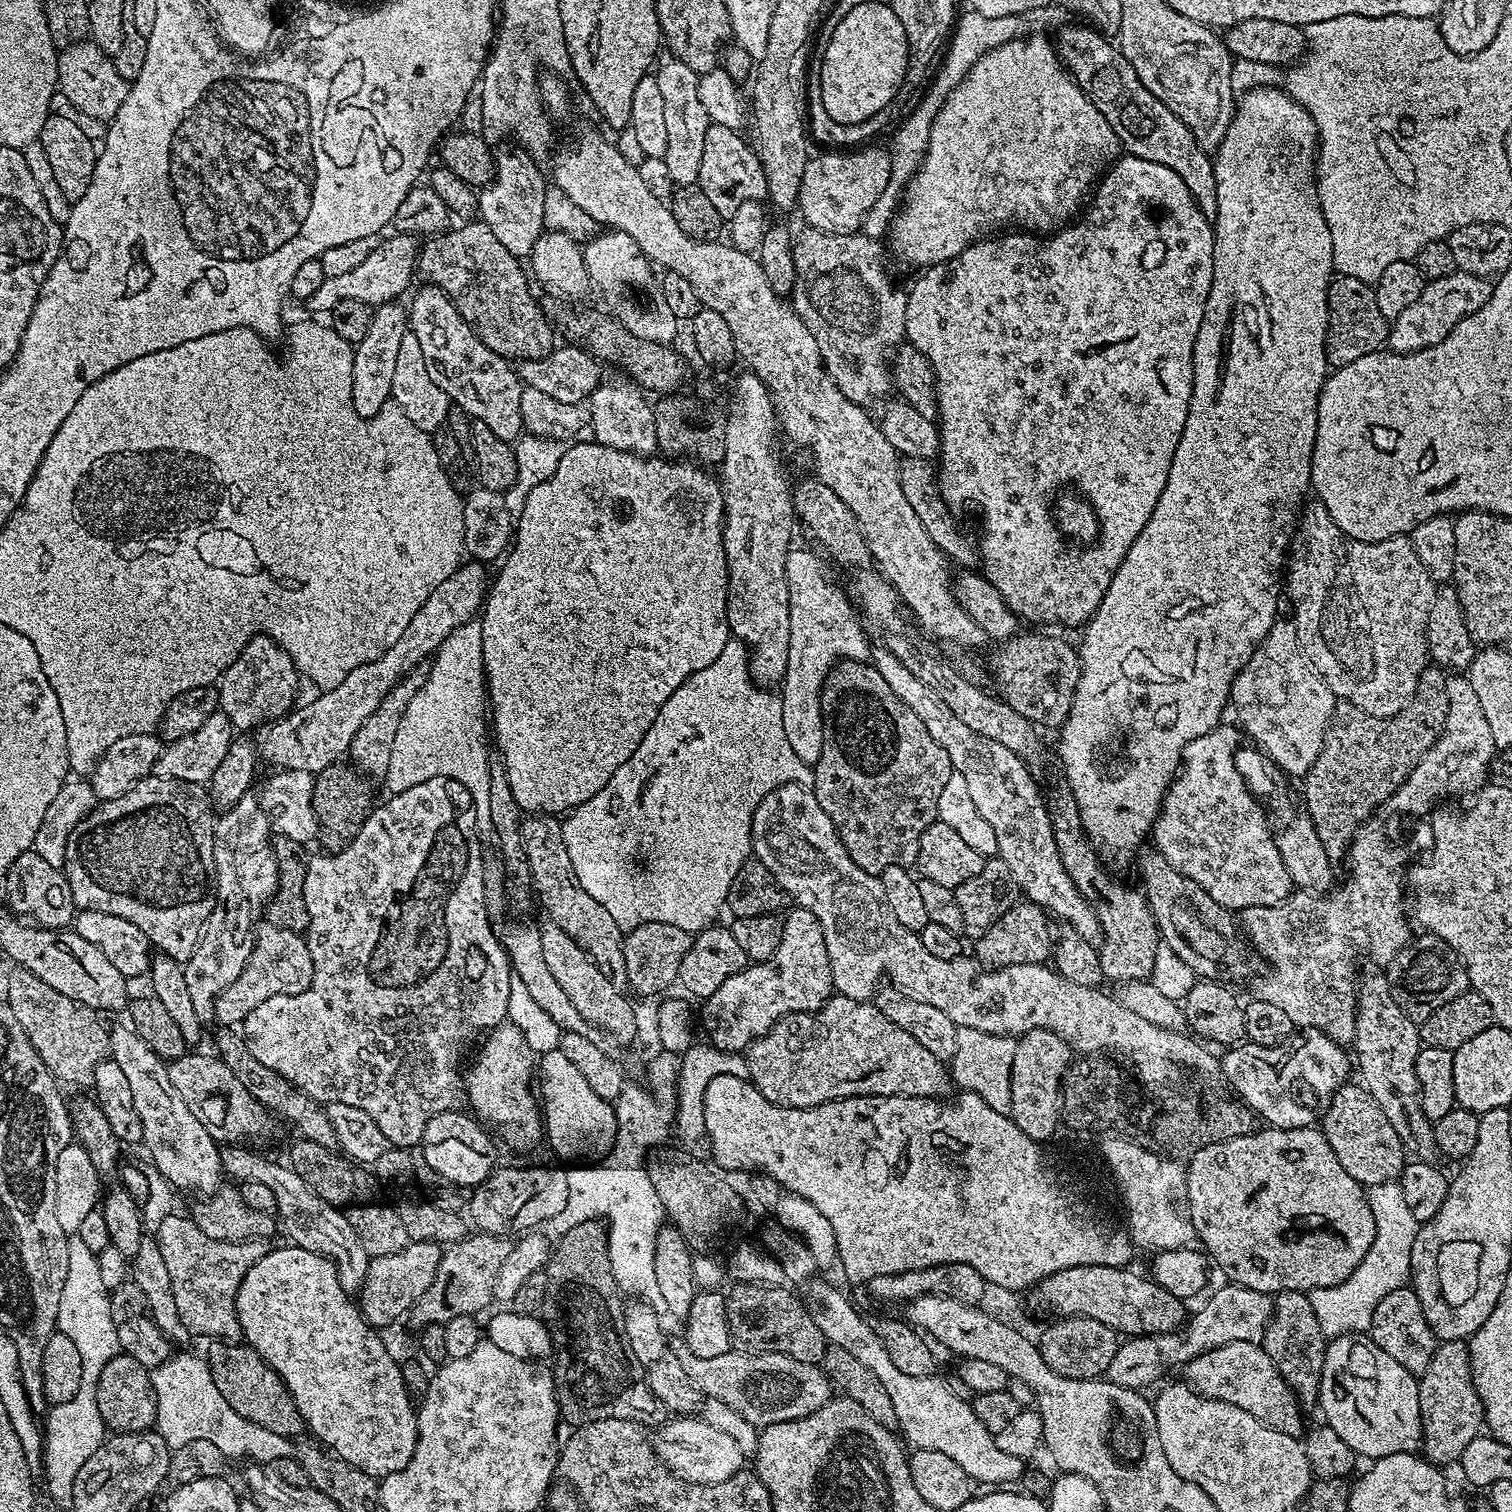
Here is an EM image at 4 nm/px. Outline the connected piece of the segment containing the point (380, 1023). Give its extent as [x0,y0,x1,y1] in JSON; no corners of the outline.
[242,776,514,1150]

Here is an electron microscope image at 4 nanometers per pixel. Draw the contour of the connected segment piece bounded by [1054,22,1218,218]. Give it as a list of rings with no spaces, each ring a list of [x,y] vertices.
[[[1068,22],[1059,29],[1060,37],[1055,37],[1054,40],[1056,55],[1071,72],[1082,94],[1086,94],[1086,98],[1090,98],[1090,102],[1094,102],[1096,109],[1104,115],[1106,122],[1110,122],[1110,130],[1114,130],[1114,134],[1120,139],[1121,149],[1129,156],[1146,158],[1150,162],[1158,162],[1158,166],[1174,170],[1174,174],[1178,174],[1178,178],[1186,182],[1186,190],[1190,190],[1198,210],[1202,210],[1202,214],[1206,217],[1215,217],[1218,210],[1218,182],[1214,178],[1214,166],[1209,153],[1203,152],[1198,146],[1194,134],[1190,134],[1190,130],[1180,121],[1178,114],[1174,114],[1170,106],[1158,102],[1158,98],[1154,98],[1154,94],[1150,94],[1150,90],[1142,86],[1138,74],[1134,74],[1134,66],[1130,66],[1128,59],[1109,37],[1100,35],[1090,26],[1076,24]]]

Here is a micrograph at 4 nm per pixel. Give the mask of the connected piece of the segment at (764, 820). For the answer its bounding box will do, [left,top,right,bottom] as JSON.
[752,783,1217,1080]

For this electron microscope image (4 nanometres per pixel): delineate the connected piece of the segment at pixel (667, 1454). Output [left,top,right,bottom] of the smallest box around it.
[654,1418,746,1484]

